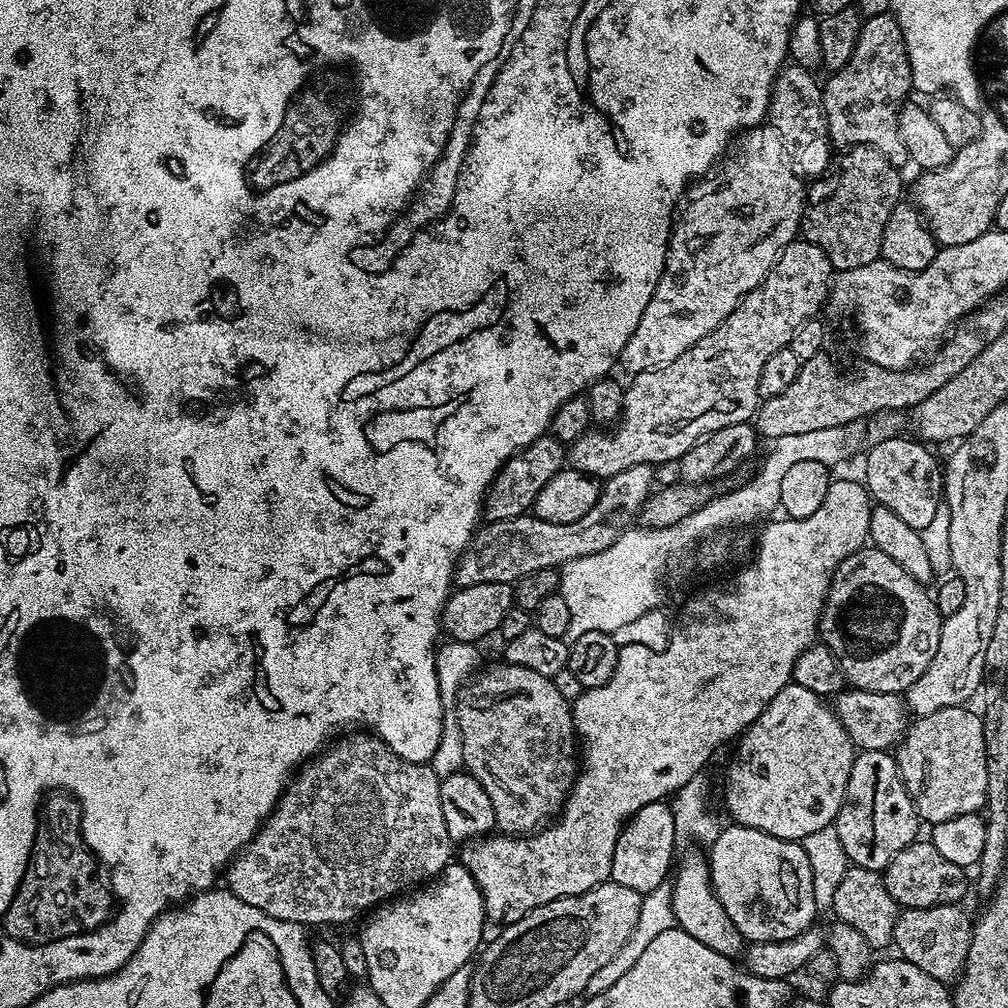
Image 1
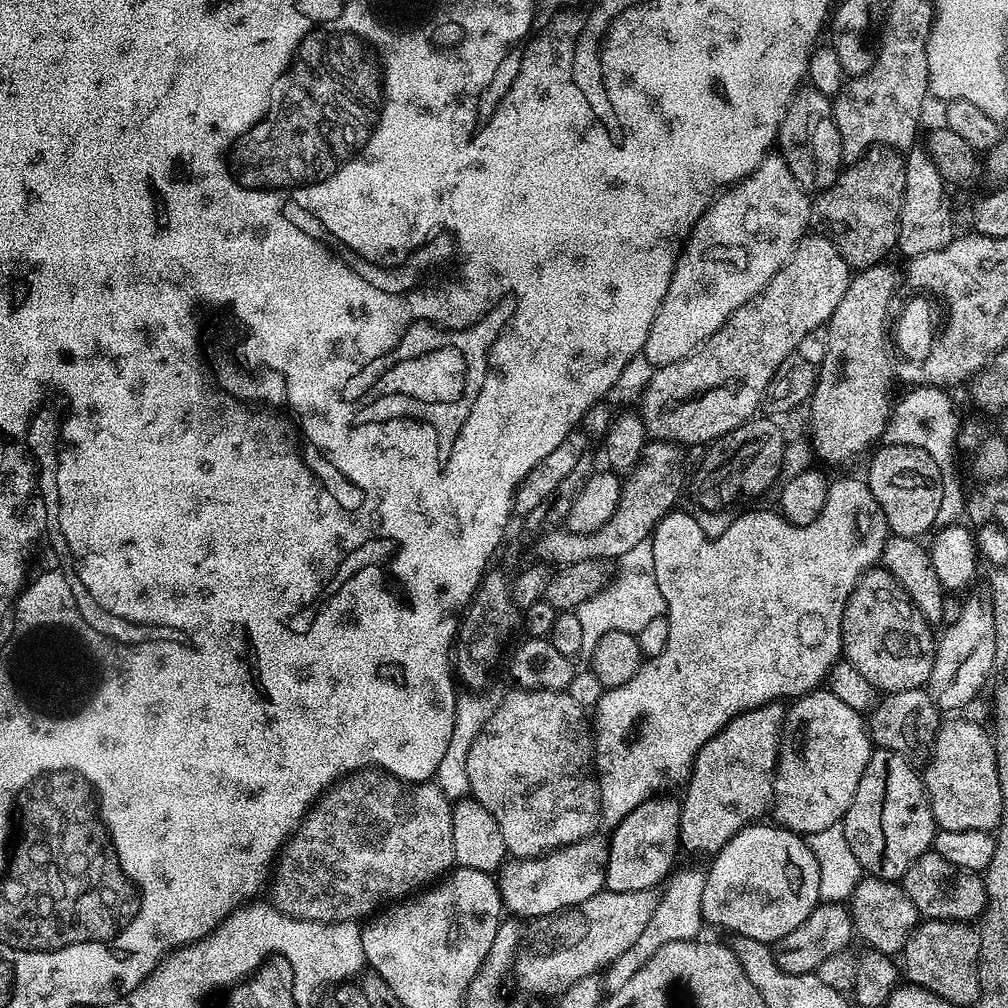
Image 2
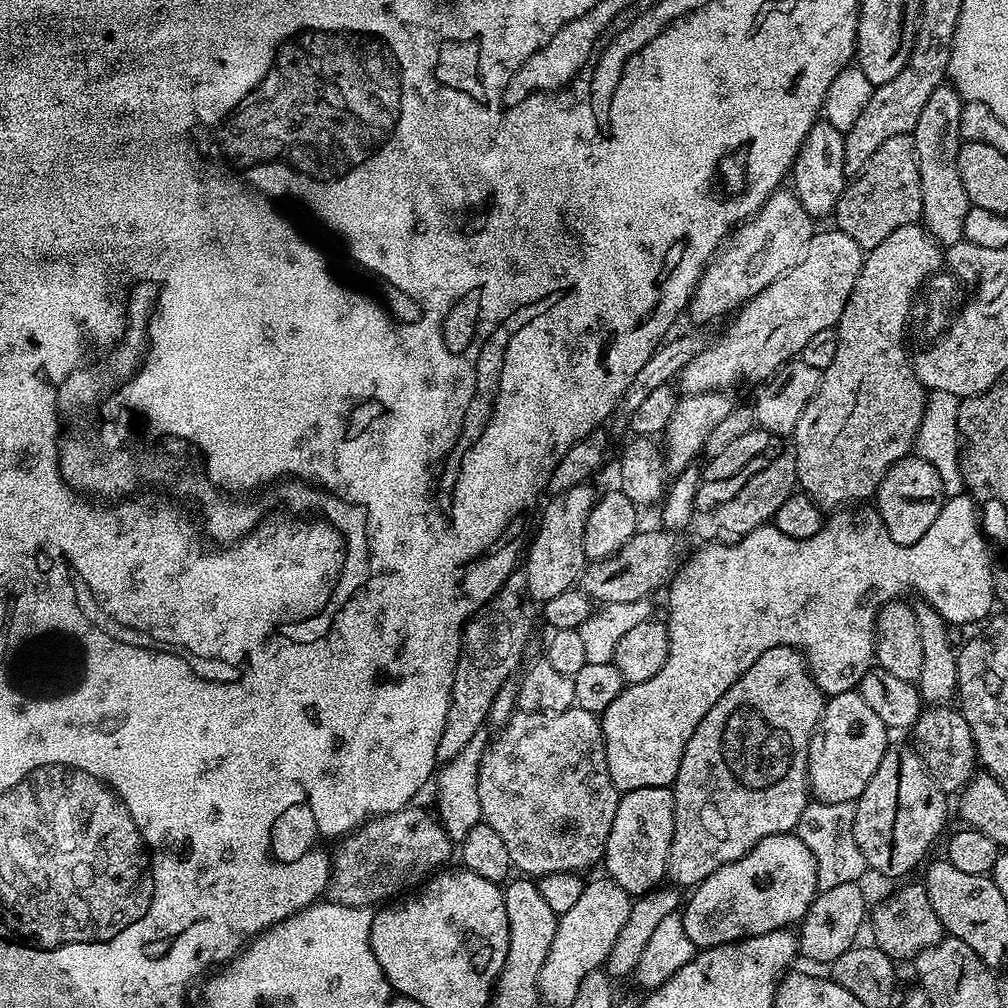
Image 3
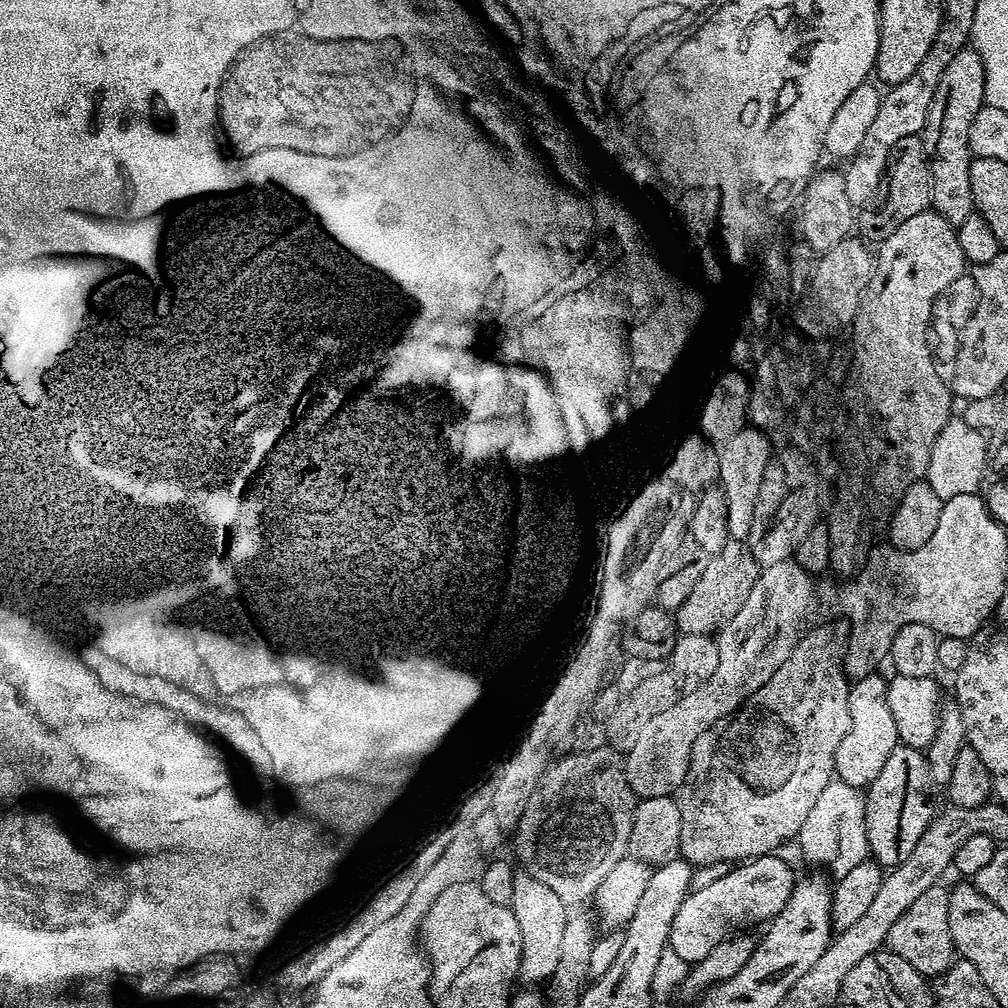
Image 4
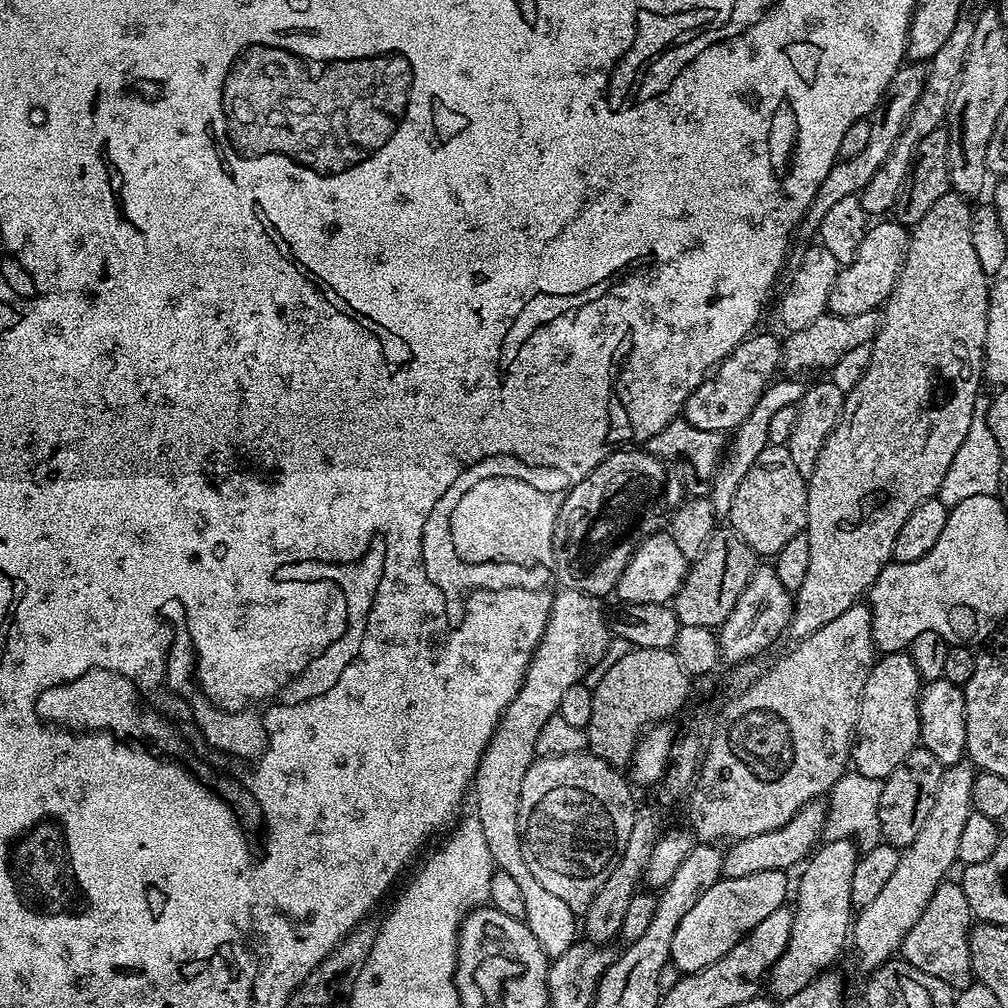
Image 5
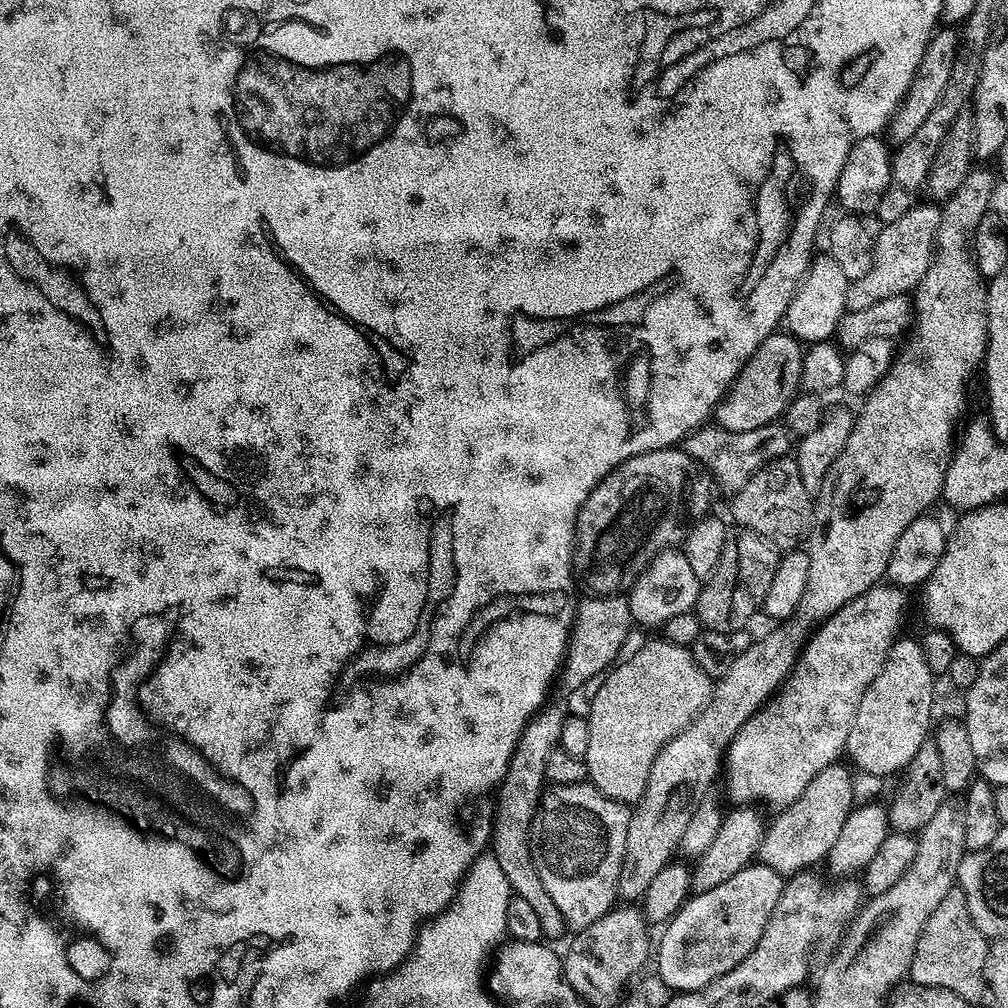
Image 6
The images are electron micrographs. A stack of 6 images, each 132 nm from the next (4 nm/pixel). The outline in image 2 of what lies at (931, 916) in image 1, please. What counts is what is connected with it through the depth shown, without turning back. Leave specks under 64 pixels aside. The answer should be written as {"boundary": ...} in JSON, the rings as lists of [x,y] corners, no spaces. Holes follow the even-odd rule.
{"boundary":[[[925,919],[917,923],[904,944],[902,968],[907,979],[919,988],[930,990],[935,996],[954,1006],[960,1004],[972,1006],[980,997],[979,953],[980,933],[971,923]]]}

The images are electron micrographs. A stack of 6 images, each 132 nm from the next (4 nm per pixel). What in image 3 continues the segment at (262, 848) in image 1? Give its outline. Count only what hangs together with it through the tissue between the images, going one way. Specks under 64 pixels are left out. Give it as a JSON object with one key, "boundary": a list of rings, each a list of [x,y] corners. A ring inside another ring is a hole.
{"boundary":[[[409,806],[392,812],[389,816],[374,818],[357,828],[341,843],[345,844],[332,856],[332,879],[328,881],[327,891],[331,903],[350,908],[380,906],[417,886],[423,885],[433,873],[447,865],[444,863],[447,862],[448,855],[451,852],[453,855],[454,852],[453,841],[448,839],[444,827],[440,825],[439,819],[431,811],[428,811],[429,813],[423,812],[422,809],[416,807]]]}

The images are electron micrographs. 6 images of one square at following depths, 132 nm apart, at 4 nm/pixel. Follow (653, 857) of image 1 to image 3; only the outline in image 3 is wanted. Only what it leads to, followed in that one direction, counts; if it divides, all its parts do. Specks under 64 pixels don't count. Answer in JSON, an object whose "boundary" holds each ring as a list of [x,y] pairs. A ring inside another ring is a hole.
{"boundary":[[[646,786],[621,795],[618,814],[614,814],[614,822],[610,826],[610,838],[606,838],[602,868],[608,871],[605,872],[607,879],[618,882],[618,886],[622,886],[622,890],[626,890],[633,898],[651,892],[665,879],[670,858],[670,842],[674,838],[675,805],[676,793],[671,787]]]}

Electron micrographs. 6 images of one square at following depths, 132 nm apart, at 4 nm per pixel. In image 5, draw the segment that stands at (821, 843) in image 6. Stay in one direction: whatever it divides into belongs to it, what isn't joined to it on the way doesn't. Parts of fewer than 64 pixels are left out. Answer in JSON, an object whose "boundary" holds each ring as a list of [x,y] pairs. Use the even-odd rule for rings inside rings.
{"boundary":[[[818,800],[808,803],[785,826],[766,834],[731,841],[723,849],[721,877],[746,878],[749,874],[762,873],[764,870],[789,871],[791,867],[803,863],[815,849],[823,835],[827,807]]]}

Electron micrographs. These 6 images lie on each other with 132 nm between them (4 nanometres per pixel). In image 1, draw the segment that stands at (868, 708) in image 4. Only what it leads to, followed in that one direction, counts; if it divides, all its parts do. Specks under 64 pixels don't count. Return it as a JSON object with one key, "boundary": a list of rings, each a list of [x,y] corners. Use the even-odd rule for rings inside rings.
{"boundary":[[[791,682],[782,686],[782,690],[778,690],[778,694],[774,694],[774,698],[770,698],[766,710],[762,710],[762,714],[758,714],[756,721],[746,731],[740,733],[734,747],[736,747],[736,753],[733,754],[732,761],[729,762],[728,769],[724,772],[724,804],[728,807],[728,812],[732,815],[731,819],[735,823],[754,830],[762,830],[766,834],[774,834],[774,838],[797,842],[804,841],[808,834],[813,834],[816,830],[822,830],[823,827],[830,827],[834,824],[844,801],[846,786],[850,782],[854,745],[852,739],[846,734],[842,722],[838,722],[835,712],[821,696],[814,694],[814,690],[806,690],[806,686],[798,686]]]}

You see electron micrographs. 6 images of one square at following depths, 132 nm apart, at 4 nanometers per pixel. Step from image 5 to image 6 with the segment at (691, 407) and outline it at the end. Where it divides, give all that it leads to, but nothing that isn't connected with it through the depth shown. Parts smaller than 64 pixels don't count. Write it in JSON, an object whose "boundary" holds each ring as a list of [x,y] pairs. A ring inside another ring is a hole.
{"boundary":[[[777,330],[769,334],[766,342],[762,342],[762,346],[758,346],[744,363],[736,381],[720,400],[714,413],[715,423],[735,432],[758,430],[758,426],[777,423],[801,391],[804,351],[801,341],[788,335],[787,331]]]}

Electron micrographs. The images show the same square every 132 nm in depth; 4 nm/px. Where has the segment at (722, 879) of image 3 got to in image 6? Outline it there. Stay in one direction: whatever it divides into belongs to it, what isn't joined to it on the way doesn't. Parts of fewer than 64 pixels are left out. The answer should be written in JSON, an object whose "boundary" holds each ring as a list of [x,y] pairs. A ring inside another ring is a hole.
{"boundary":[[[753,862],[738,870],[734,878],[729,878],[705,892],[695,893],[663,925],[661,932],[664,933],[660,936],[660,945],[657,948],[655,945],[654,948],[654,972],[661,976],[673,993],[678,993],[698,990],[714,982],[714,978],[722,978],[722,974],[734,970],[734,966],[738,966],[738,962],[742,962],[742,958],[746,958],[746,954],[750,954],[754,946],[758,946],[758,938],[762,938],[762,930],[766,930],[766,922],[770,922],[770,914],[774,914],[774,906],[778,906],[784,882],[785,877],[770,866]]]}

